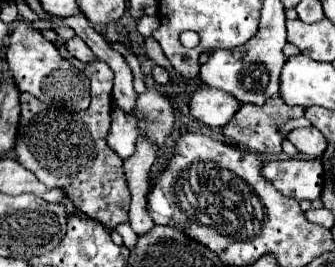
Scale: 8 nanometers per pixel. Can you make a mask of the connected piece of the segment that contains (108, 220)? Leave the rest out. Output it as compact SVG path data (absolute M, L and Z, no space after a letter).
M65 46L58 48L62 57L67 58L79 71L84 71L90 80L91 102L86 111L58 111L50 109L46 103L34 99L28 93L20 95L20 125L18 125L18 139L16 139L16 161L22 163L26 169L30 169L44 185L48 187L64 187L70 201L84 211L88 217L116 229L118 223L128 221L128 203L130 203L130 191L124 179L122 171L122 159L106 145L106 135L110 131L112 123L112 69L104 61L90 61L82 63L67 51Z

